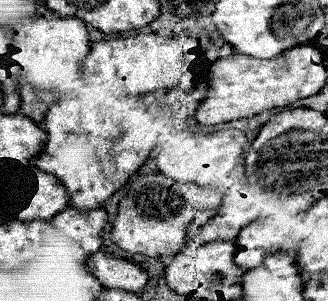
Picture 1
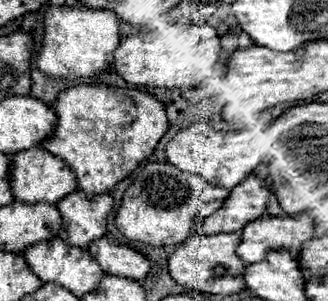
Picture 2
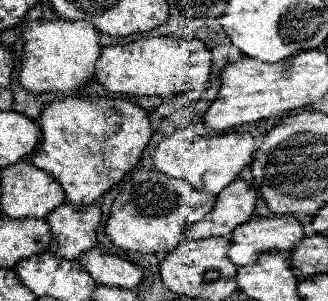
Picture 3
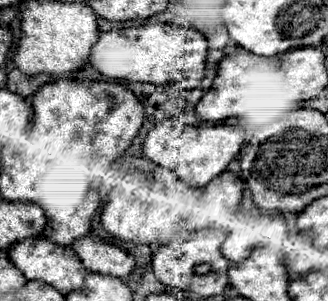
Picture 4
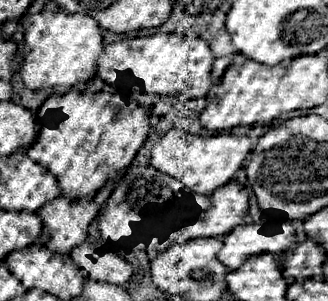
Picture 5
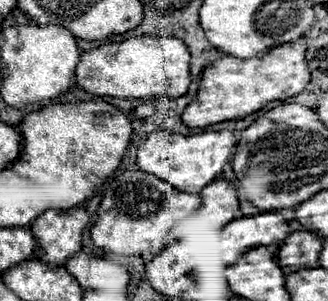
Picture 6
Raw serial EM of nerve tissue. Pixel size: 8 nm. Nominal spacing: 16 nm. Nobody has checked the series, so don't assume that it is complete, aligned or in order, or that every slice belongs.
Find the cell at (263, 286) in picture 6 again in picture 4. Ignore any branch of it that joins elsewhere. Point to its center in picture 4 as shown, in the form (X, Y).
(262, 280)

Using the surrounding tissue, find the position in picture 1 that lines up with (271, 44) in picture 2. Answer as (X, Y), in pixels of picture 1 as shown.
(253, 52)

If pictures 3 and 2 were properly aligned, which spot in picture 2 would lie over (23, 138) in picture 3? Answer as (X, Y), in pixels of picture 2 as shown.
(39, 124)

